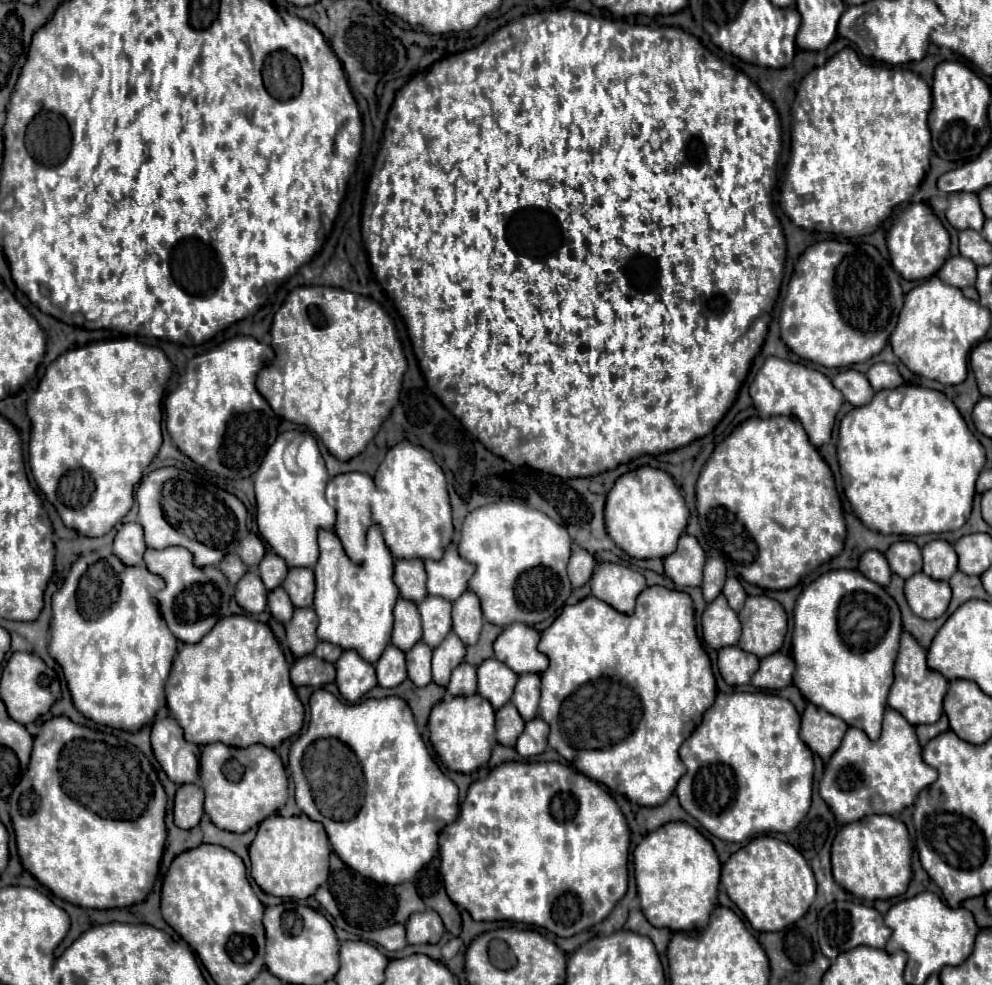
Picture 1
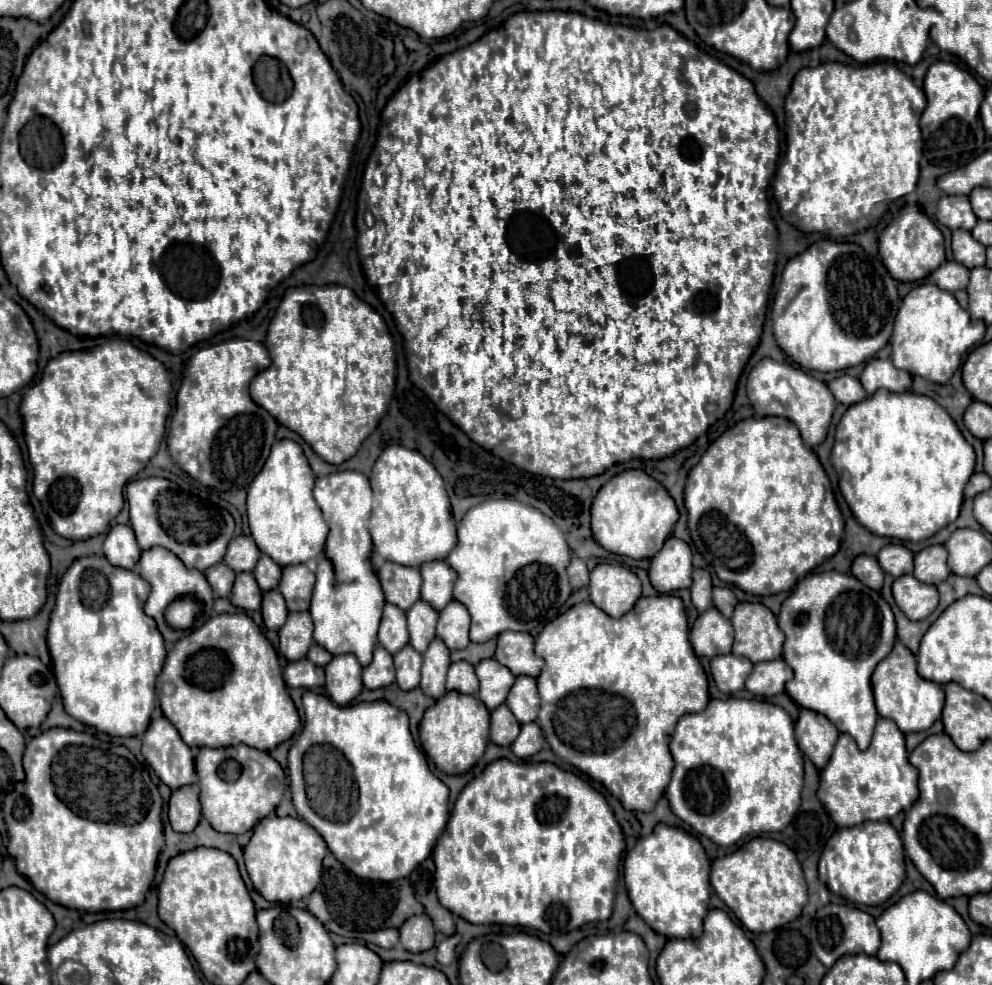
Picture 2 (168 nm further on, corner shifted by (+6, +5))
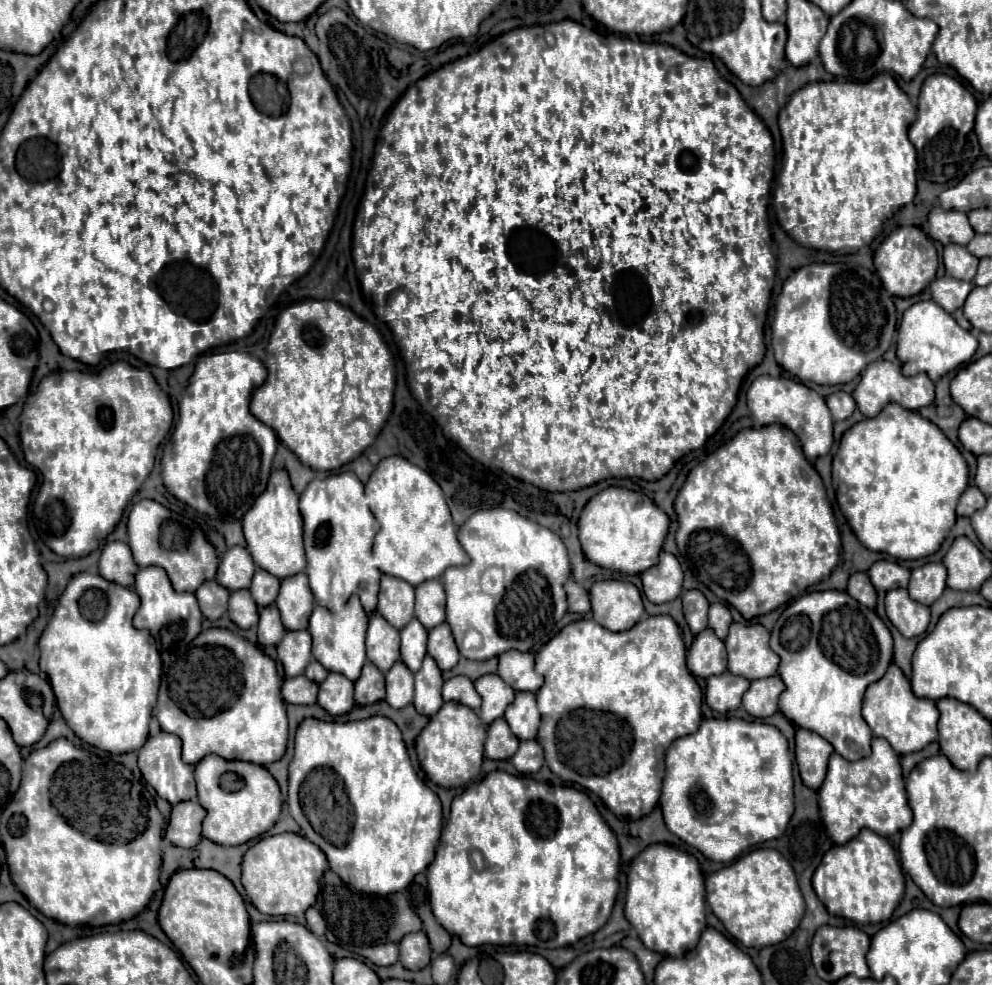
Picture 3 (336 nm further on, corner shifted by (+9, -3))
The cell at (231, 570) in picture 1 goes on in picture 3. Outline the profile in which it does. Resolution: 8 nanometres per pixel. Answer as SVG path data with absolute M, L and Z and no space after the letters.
M216 580L204 582L194 594L196 594L196 598L198 598L200 606L202 606L202 614L206 618L210 618L210 620L220 618L226 612L226 608L228 608L230 590L220 586Z

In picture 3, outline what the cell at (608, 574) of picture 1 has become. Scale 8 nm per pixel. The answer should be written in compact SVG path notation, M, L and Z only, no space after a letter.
M594 582L590 588L590 602L594 620L612 632L628 630L644 616L640 590L632 582Z

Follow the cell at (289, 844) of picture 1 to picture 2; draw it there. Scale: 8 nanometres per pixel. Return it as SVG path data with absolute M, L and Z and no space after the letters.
M263 818L245 846L245 868L255 890L269 902L291 902L309 896L321 882L325 840L299 818Z

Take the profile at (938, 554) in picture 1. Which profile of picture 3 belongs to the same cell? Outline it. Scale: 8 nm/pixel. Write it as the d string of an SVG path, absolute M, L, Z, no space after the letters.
M928 562L928 564L912 570L908 592L914 600L930 606L944 592L946 576L948 576L948 572L942 562Z

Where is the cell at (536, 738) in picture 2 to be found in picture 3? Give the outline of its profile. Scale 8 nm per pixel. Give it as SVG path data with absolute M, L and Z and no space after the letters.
M522 740L518 752L512 756L512 764L514 764L516 770L522 772L522 774L538 772L540 766L544 764L542 746L540 746L536 740Z

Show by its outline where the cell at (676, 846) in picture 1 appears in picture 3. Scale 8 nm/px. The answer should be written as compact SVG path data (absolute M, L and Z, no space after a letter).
M650 844L630 864L624 914L648 950L664 956L684 956L686 952L694 950L702 930L706 928L706 888L698 860L680 848L668 844Z

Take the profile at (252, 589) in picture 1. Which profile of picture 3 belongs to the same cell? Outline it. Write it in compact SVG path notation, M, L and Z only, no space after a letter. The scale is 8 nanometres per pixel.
M234 590L230 594L228 616L232 618L232 622L238 624L238 628L244 628L244 630L258 624L258 606L250 590Z

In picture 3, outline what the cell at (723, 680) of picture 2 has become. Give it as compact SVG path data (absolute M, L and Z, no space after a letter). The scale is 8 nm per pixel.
M722 672L706 680L706 704L716 712L736 710L742 702L742 694L750 686L748 678L736 676L732 672Z

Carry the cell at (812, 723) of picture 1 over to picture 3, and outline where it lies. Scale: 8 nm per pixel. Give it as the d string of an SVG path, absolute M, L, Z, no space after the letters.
M806 728L796 730L796 762L808 788L818 790L818 786L822 786L822 778L826 776L826 762L832 752L834 746L820 734Z

